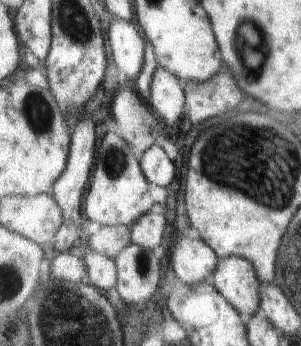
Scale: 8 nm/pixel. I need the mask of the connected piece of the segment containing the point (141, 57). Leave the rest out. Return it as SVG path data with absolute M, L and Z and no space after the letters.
M115 18L109 28L109 41L117 68L134 83L143 72L148 43L137 22Z

